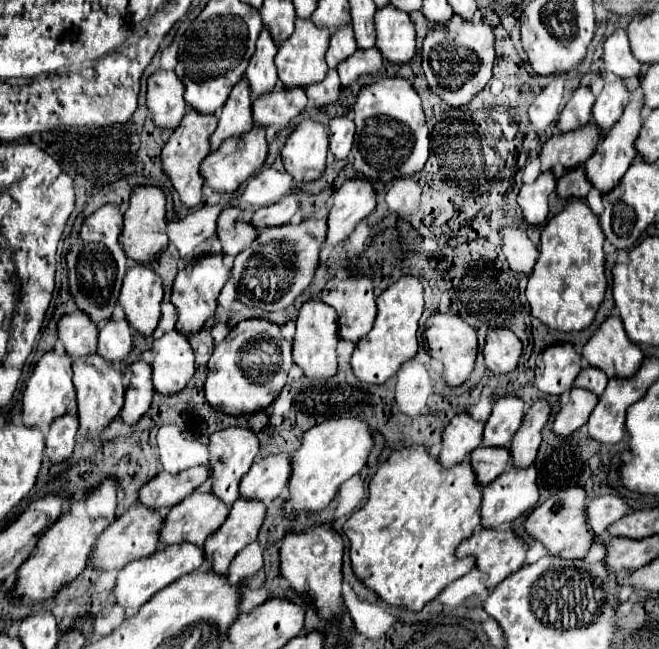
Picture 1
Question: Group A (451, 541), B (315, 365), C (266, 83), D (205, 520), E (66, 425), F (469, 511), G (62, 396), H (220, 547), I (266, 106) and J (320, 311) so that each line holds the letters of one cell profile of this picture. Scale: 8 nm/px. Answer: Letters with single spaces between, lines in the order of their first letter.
A F
B J
C
D
E
G
H
I

